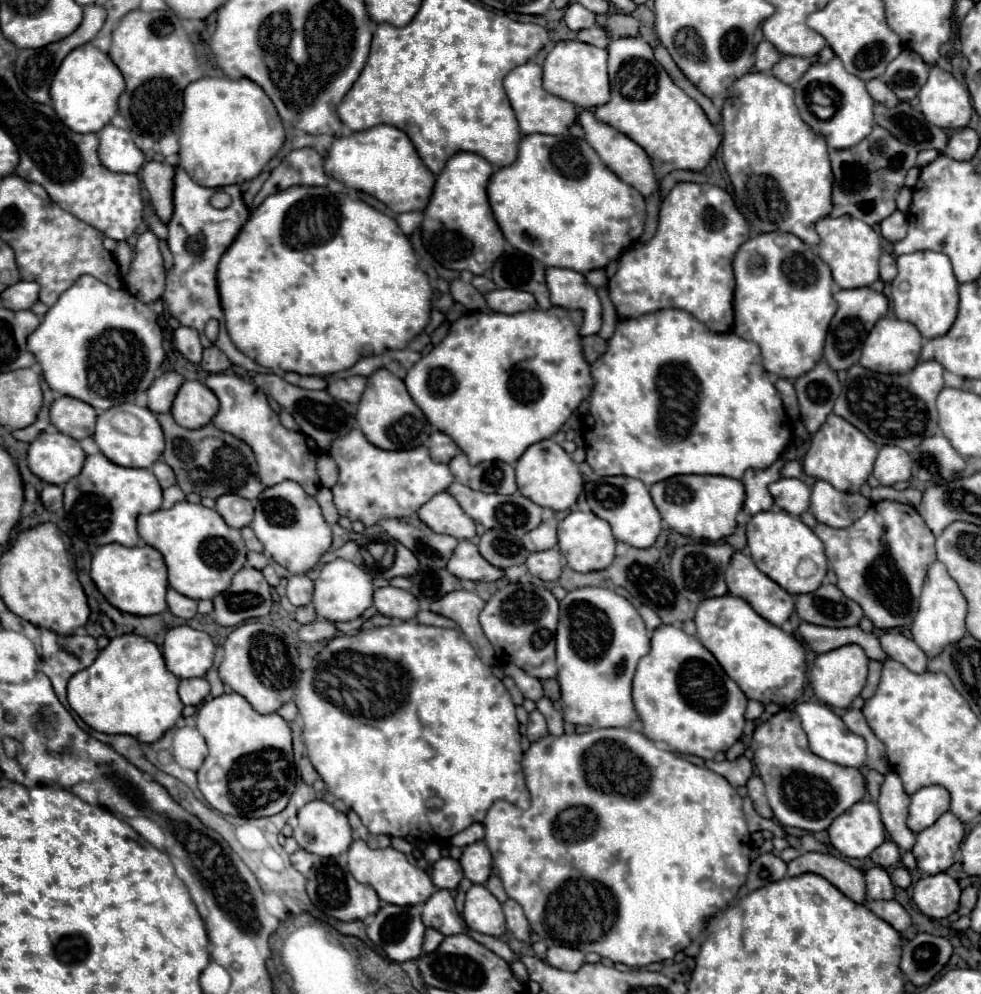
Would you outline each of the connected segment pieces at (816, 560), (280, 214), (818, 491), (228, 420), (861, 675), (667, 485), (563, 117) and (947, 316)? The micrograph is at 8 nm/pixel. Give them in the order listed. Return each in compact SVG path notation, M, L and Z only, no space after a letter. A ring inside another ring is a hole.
M764 511L752 517L746 525L748 549L756 567L766 573L772 581L776 581L782 589L792 595L810 593L818 589L826 575L826 555L822 541L814 535L814 531L800 521L800 517L784 513L784 511Z
M290 187L282 193L266 197L264 203L250 215L248 223L238 233L236 241L220 259L218 291L226 315L226 329L236 349L240 349L244 355L248 355L262 367L294 371L300 375L330 375L350 369L360 357L378 355L384 349L404 349L408 341L412 341L428 325L432 301L432 287L428 283L428 277L424 271L420 271L414 249L408 237L400 231L398 223L392 217L366 205L364 201L350 199L344 193L330 193L326 187Z
M816 481L810 497L810 511L818 523L830 527L848 527L852 525L850 507L868 507L868 499L860 493L844 493L834 489L828 481Z
M232 373L208 375L206 387L210 387L220 401L220 409L214 415L212 423L216 425L216 429L232 433L234 437L240 437L252 447L258 463L258 477L264 487L272 487L290 479L296 481L308 495L316 495L316 491L320 489L320 479L316 473L318 447L310 437L304 437L304 433L300 431L290 431L282 427L278 415L268 405L266 395L252 383Z
M842 645L838 649L832 649L828 653L822 653L814 659L814 665L808 671L808 679L812 685L814 695L830 705L830 707L838 707L838 709L846 709L850 707L852 699L862 691L864 683L866 683L866 673L868 673L868 657L864 653L864 649L860 645Z
M674 475L650 487L652 501L670 529L708 541L720 541L734 533L736 515L744 503L744 485L722 475Z
M528 61L524 65L514 67L504 77L504 91L508 95L508 101L518 117L520 133L544 133L544 135L560 135L568 131L568 127L576 121L576 107L570 101L564 101L560 97L554 97L544 91L542 87L542 67Z
M916 251L900 255L896 259L898 275L892 281L892 309L900 321L916 325L922 337L940 337L952 317L956 317L956 289L958 281L952 273L952 263L944 253L936 251Z

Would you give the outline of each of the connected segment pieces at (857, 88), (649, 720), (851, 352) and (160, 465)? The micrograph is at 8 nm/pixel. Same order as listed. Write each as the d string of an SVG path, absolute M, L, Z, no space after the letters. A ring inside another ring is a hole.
M832 59L830 63L826 65L812 65L804 77L800 81L796 81L796 85L792 85L794 91L796 91L796 107L800 111L800 117L804 123L808 123L816 133L824 135L828 147L832 149L848 149L848 147L854 147L858 145L874 127L874 117L872 117L872 97L868 95L866 91L866 83L860 81L860 77L852 77L852 73L848 73L842 65L840 65L840 59ZM808 83L820 83L822 87L832 87L838 95L840 95L840 109L834 113L832 119L828 121L822 121L818 119L816 115L812 115L808 111L808 103L806 103L806 97L804 97L804 91L806 91L806 85Z
M660 625L650 637L650 653L640 659L632 681L632 699L638 719L644 727L644 735L652 741L670 745L672 751L712 759L720 751L728 751L744 731L746 695L742 689L724 673L714 655L692 635L686 635L680 627Z
M870 287L860 289L848 289L848 291L836 291L834 299L838 303L838 311L830 323L826 345L824 345L824 361L832 371L846 371L854 363L858 363L864 337L868 337L872 325L886 315L888 311L888 299L882 293L872 291Z
M156 461L150 471L156 475L156 479L160 481L160 487L170 487L170 485L176 485L176 477L172 473L172 469L168 469L168 465L164 465L164 461Z

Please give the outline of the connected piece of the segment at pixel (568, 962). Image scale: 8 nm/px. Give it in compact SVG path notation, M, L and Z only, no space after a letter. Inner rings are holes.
M556 945L550 947L546 953L546 961L556 967L556 969L564 969L564 971L576 971L584 965L584 953L572 947L564 947L564 945Z

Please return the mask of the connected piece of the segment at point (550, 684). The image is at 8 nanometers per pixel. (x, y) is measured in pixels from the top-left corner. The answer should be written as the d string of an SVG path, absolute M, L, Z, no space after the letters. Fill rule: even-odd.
M546 679L546 681L542 681L542 685L544 685L544 695L548 699L552 699L552 701L560 699L560 685L556 679Z

